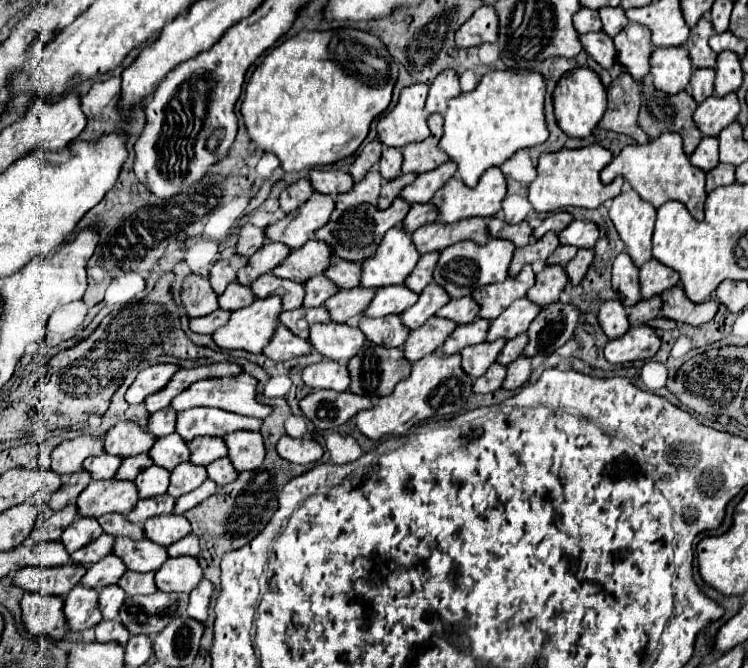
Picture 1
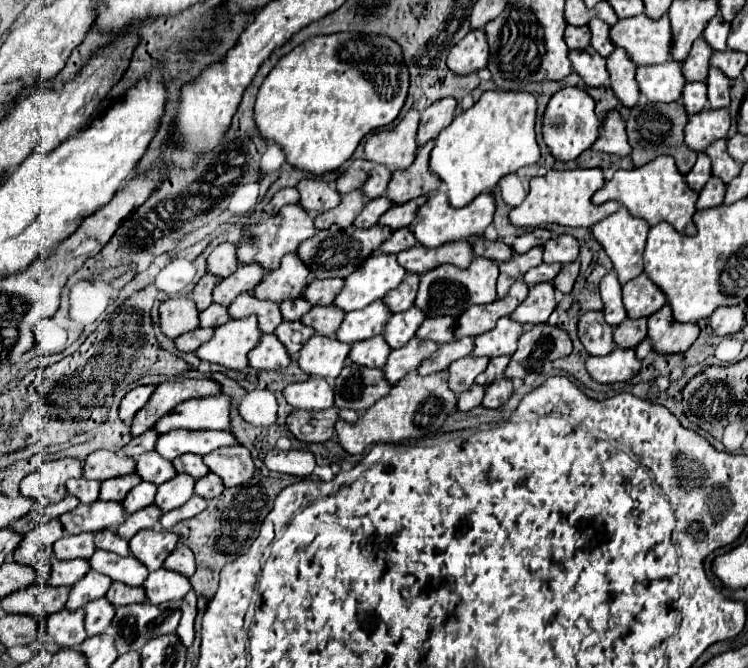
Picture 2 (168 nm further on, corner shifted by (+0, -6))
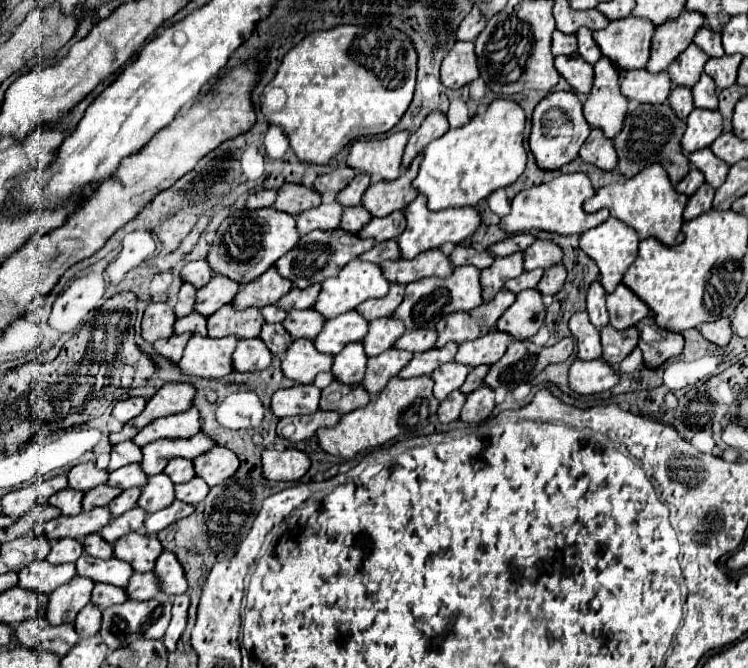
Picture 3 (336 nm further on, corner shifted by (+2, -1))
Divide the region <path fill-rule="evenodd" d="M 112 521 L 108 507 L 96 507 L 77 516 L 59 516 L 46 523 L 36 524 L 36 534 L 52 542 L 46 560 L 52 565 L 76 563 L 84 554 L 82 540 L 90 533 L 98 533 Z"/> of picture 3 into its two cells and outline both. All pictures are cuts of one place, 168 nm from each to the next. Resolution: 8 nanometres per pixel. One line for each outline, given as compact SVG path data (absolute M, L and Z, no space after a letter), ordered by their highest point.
M96 507L91 511L83 511L77 516L59 516L46 523L36 524L36 534L42 534L50 542L63 538L74 540L84 538L90 533L98 533L112 521L108 507Z
M63 538L52 541L49 555L46 560L52 565L62 565L76 563L77 559L84 554L82 540L73 538Z

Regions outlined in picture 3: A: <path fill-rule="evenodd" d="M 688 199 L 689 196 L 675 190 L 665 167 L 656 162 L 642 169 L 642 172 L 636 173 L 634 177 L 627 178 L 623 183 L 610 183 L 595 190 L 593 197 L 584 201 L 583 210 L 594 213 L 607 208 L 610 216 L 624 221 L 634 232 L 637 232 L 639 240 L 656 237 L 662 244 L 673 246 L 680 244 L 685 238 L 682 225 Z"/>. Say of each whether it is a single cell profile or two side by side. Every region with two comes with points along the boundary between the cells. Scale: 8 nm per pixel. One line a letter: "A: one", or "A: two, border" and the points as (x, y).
A: one

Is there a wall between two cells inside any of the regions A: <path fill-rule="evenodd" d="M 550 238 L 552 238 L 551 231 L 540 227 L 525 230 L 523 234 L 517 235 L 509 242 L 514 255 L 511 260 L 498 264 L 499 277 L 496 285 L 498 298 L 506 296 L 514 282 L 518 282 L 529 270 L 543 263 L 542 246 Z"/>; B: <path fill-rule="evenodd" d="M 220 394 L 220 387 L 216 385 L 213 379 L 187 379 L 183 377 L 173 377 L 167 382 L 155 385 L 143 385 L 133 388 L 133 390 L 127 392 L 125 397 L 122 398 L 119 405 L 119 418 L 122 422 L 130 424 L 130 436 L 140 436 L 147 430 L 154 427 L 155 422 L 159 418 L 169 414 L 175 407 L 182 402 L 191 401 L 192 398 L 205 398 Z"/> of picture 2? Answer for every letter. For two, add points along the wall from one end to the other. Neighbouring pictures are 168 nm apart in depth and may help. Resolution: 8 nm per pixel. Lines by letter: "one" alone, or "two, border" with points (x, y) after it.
A: two, border (541, 247), (537, 245), (522, 253), (514, 254)
B: two, border (156, 386), (148, 400), (132, 418), (131, 423)

